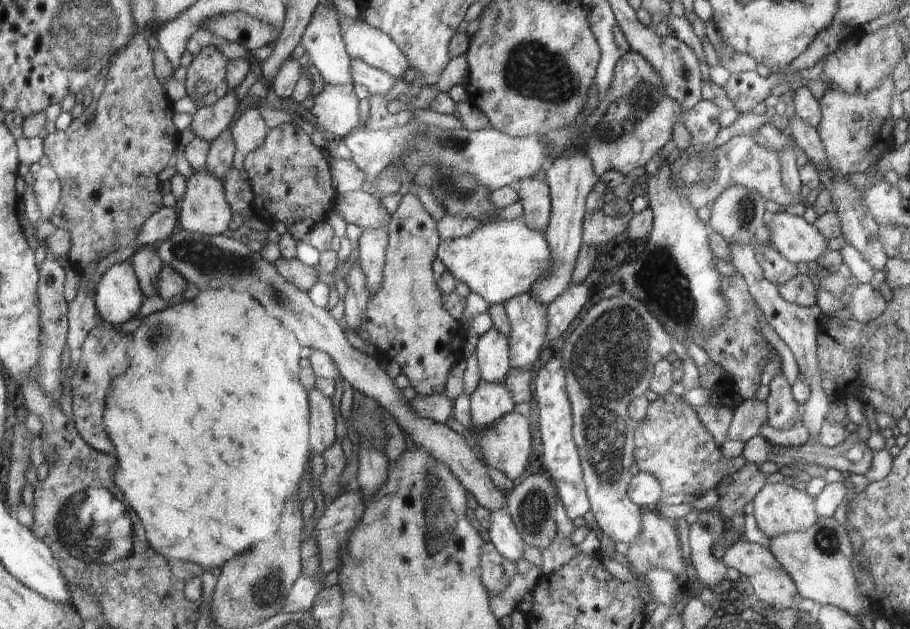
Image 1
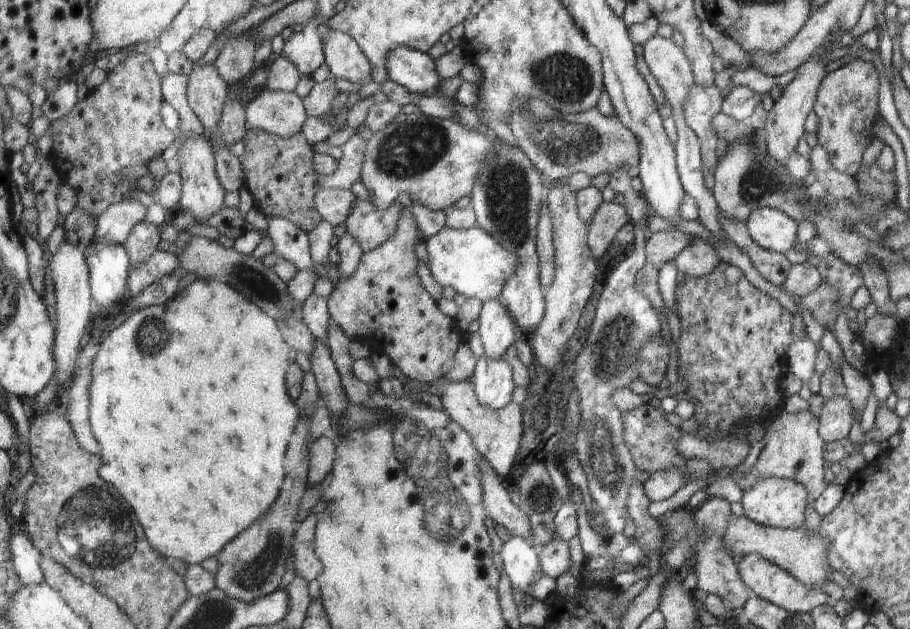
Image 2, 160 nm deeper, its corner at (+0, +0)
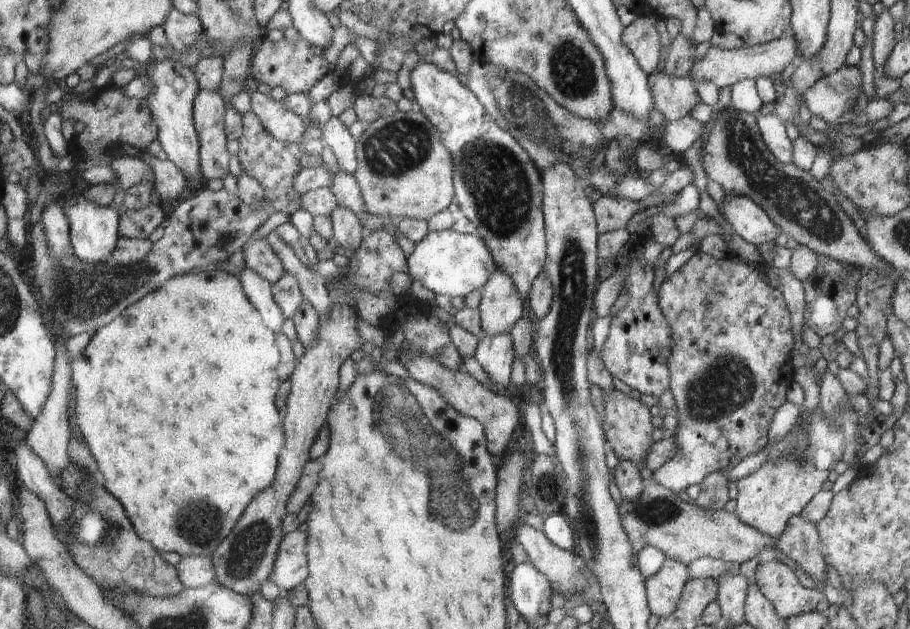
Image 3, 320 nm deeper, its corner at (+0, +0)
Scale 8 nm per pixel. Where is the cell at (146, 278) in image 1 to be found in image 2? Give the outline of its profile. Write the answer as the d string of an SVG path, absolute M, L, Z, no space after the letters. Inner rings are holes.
M142 222L132 230L133 234L128 238L125 248L130 254L134 269L140 264L148 264L161 249L162 244L165 244L161 230L150 222Z

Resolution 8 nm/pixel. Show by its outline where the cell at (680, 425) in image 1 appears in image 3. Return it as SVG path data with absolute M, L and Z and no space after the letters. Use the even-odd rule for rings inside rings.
M615 388L606 394L603 392L602 400L604 400L605 440L608 441L619 459L630 459L630 462L641 468L646 456L650 454L652 444L655 444L651 438L654 426L651 423L652 416L649 408L638 399Z

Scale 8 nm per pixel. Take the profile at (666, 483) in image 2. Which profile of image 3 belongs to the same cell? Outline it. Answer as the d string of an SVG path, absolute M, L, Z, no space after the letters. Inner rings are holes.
M697 250L695 254L682 265L677 271L664 281L660 286L658 302L661 302L661 309L666 310L666 316L670 318L670 326L674 326L674 358L670 358L669 370L674 370L674 386L670 386L674 395L675 411L679 418L678 426L675 432L676 448L674 456L668 459L660 468L653 472L652 481L665 486L672 492L678 494L685 491L690 484L700 484L714 471L724 471L733 469L737 463L744 460L750 454L760 452L766 446L766 434L768 434L768 424L774 416L774 412L782 406L786 400L788 388L792 384L792 360L790 360L790 350L794 346L795 338L792 338L793 326L790 326L790 314L788 314L788 303L780 288L775 289L760 278L756 268L752 268L744 259L732 254L729 257L716 259L712 255ZM720 435L725 435L729 439L729 448L725 452L720 452L714 447L714 442Z

